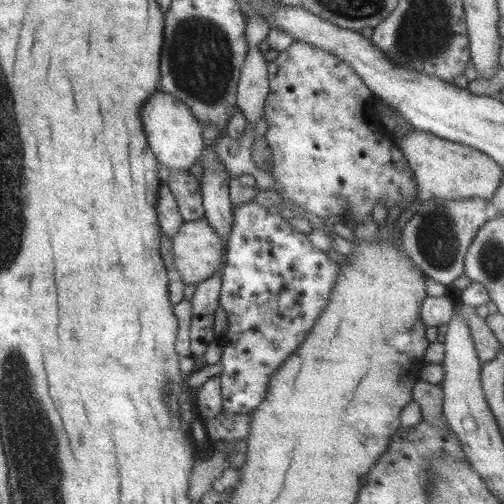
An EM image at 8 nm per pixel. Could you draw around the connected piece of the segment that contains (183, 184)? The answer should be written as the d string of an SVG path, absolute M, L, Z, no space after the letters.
M171 170L171 177L167 184L177 200L184 221L204 218L205 208L200 179L188 173L188 170Z

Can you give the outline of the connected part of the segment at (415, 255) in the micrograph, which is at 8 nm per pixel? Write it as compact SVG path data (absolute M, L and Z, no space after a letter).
M480 197L426 199L403 228L402 249L424 275L446 286L452 285L456 278L464 274L466 253L482 225L488 220L486 204Z

